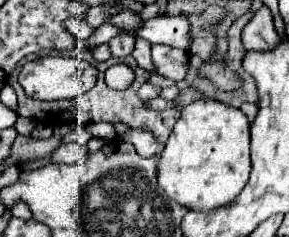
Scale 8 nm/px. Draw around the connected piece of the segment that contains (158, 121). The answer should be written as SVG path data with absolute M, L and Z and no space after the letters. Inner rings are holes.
M116 58L116 60L108 60L108 62L98 63L96 68L98 69L98 80L94 88L85 94L85 99L83 99L83 124L90 122L112 122L112 124L124 122L124 124L128 124L130 128L148 128L150 132L154 132L154 138L156 138L158 142L166 144L166 140L168 140L168 136L170 136L170 132L172 132L172 126L174 126L176 120L180 118L180 112L178 112L178 110L154 112L154 110L146 110L146 108L142 106L142 100L136 96L136 90L140 88L140 84L146 82L148 72L142 70L142 68L136 64L134 58ZM120 62L132 66L136 78L134 78L134 82L132 82L126 90L112 90L112 88L108 88L106 85L104 74L106 68L110 68L112 64L120 64Z

